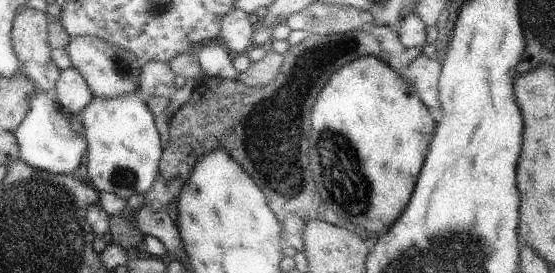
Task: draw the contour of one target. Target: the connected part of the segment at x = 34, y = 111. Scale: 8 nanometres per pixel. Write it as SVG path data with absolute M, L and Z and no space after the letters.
M36 89L35 94L29 96L29 112L16 131L20 147L18 158L23 158L23 162L37 170L74 175L81 158L87 154L88 145L87 138L74 129L71 120L71 116L64 115L51 93Z

